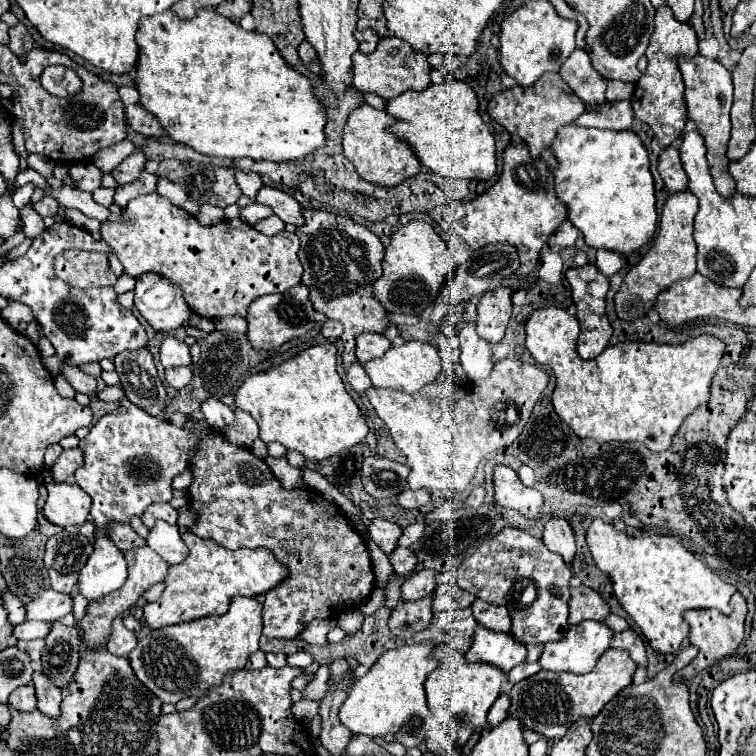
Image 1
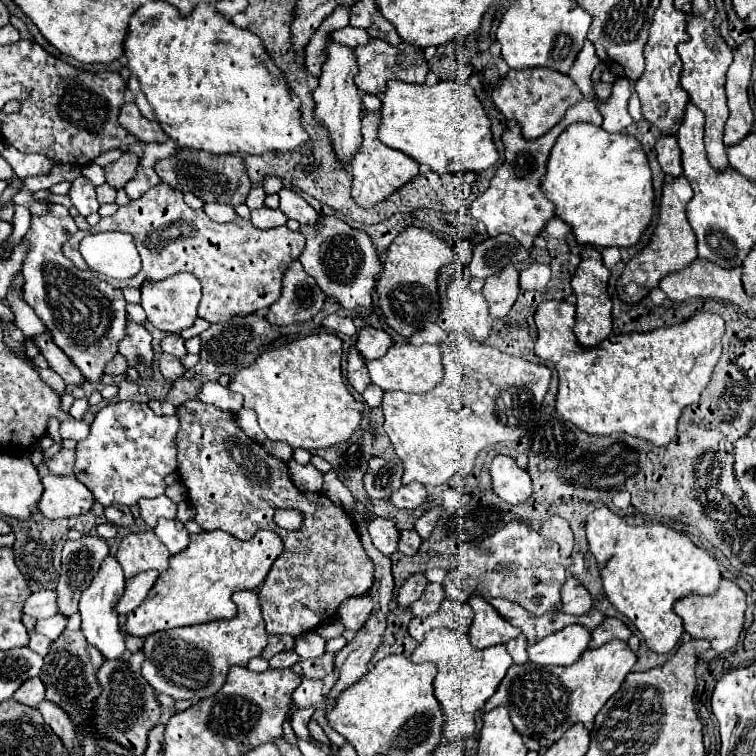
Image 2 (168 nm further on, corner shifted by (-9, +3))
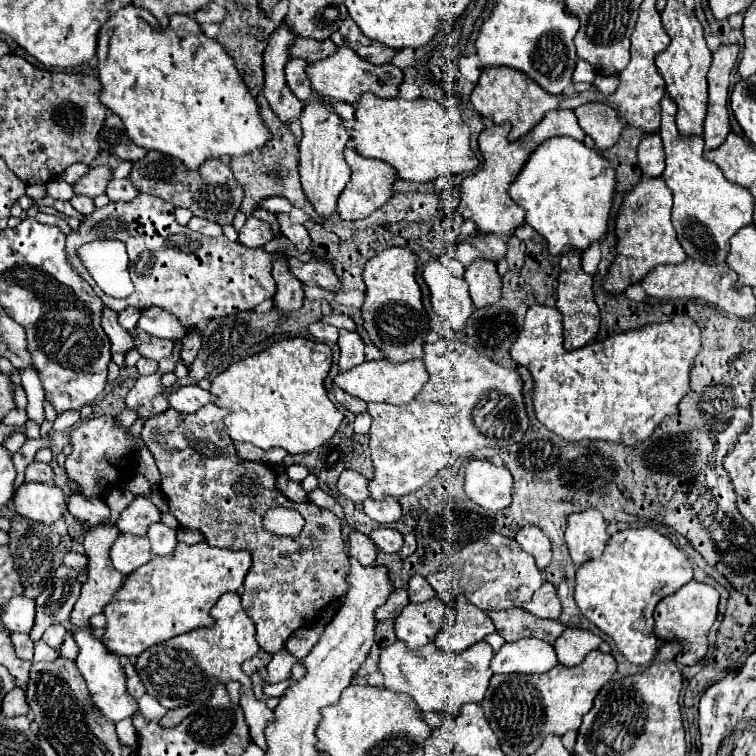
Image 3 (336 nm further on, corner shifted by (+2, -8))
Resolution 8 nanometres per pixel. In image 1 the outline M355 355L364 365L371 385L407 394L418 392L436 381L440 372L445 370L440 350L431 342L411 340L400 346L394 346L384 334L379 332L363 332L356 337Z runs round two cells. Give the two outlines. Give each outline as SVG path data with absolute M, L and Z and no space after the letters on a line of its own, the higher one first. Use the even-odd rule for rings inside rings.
M363 332L356 337L355 355L361 364L367 364L373 358L383 356L392 344L384 334Z
M421 340L407 341L400 346L392 345L383 356L373 358L363 365L370 377L371 385L407 394L418 392L421 388L436 381L440 372L445 370L440 350L431 342Z

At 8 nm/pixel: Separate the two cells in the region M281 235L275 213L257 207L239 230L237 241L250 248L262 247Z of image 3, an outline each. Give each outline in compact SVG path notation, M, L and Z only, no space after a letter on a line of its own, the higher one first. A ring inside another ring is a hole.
M257 207L254 209L254 211L251 212L251 216L253 218L260 219L262 221L266 221L271 224L272 229L274 230L275 236L281 235L279 231L279 225L277 224L277 218L275 213L270 212L269 210L262 208L262 207Z
M251 215L239 230L237 241L250 248L262 247L275 238L274 230L270 223L253 218Z

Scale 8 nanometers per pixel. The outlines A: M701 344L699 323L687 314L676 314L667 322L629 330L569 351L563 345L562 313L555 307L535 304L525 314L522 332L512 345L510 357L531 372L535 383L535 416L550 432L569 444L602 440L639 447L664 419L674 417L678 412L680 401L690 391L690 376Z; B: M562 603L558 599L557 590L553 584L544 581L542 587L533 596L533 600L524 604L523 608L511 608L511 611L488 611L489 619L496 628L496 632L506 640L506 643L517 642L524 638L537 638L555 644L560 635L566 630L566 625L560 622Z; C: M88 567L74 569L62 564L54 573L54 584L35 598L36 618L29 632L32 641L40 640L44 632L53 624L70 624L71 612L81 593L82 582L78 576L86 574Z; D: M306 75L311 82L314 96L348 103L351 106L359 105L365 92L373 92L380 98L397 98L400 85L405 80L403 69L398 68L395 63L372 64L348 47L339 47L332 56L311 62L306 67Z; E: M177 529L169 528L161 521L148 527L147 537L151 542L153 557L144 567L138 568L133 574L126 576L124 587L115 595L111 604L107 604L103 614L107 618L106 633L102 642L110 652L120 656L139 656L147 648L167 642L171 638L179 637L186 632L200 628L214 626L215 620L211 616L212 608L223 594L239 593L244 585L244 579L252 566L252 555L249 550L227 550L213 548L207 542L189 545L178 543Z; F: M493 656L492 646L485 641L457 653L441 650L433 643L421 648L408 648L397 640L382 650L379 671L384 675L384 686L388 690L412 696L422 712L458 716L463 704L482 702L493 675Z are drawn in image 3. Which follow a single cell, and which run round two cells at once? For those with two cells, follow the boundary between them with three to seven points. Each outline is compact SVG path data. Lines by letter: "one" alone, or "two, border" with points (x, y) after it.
A: one
B: two, border (522, 608), (538, 617), (558, 619)
C: one
D: one
E: two, border (177, 542), (173, 550), (167, 555), (156, 555), (153, 557)
F: one

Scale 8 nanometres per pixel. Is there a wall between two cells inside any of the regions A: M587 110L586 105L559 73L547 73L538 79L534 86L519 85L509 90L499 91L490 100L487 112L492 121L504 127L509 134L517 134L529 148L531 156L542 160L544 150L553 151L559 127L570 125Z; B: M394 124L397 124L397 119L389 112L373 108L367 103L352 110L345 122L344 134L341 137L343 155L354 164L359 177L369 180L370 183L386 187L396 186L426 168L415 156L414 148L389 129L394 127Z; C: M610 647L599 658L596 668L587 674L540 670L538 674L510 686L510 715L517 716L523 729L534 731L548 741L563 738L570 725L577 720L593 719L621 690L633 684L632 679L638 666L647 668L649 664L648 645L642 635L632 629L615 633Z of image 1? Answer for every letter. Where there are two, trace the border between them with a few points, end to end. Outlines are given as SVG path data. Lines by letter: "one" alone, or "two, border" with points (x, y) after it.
A: one
B: one
C: two, border (611, 647), (625, 649), (637, 666)

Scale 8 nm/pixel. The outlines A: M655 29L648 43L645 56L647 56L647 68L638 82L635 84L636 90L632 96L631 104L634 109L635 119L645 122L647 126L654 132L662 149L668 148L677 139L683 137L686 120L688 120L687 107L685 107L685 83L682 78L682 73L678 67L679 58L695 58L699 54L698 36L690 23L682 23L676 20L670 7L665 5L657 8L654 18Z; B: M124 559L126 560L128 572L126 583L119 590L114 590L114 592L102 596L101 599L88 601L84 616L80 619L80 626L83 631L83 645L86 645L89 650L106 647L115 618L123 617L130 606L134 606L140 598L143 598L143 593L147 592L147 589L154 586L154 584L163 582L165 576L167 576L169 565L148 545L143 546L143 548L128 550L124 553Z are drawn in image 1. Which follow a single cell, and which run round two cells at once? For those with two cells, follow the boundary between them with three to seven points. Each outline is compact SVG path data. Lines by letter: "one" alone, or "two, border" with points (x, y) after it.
A: one
B: one

